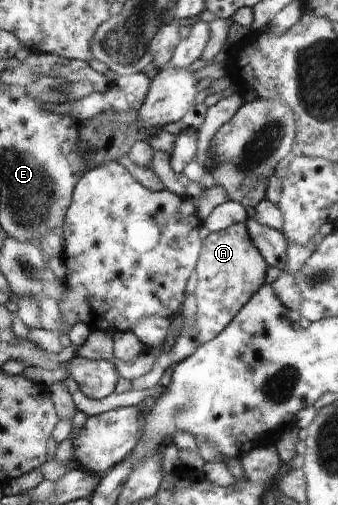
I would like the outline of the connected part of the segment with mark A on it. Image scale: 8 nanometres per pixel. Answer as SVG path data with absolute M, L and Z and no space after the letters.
M235 224L219 233L210 233L202 241L200 256L196 263L197 285L196 330L200 344L211 341L230 324L243 305L265 284L268 263L253 245L245 224Z

